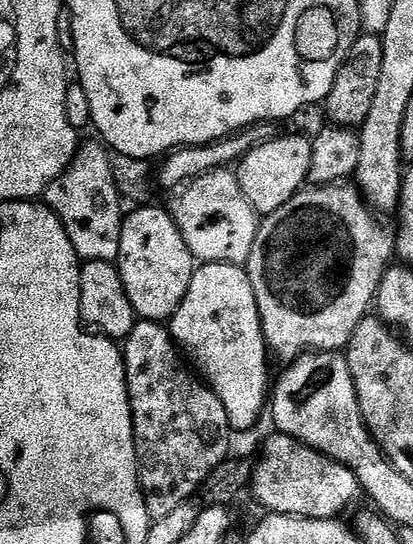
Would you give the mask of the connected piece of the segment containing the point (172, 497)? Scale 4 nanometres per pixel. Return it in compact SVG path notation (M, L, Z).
M137 320L130 335L122 342L122 352L128 379L128 397L132 400L136 456L140 459L140 484L144 487L148 516L152 521L157 521L170 515L174 507L191 502L192 496L201 492L208 476L228 460L228 416L222 399L212 390L212 386L201 380L191 368L188 370L184 366L185 358L181 350L161 322Z

